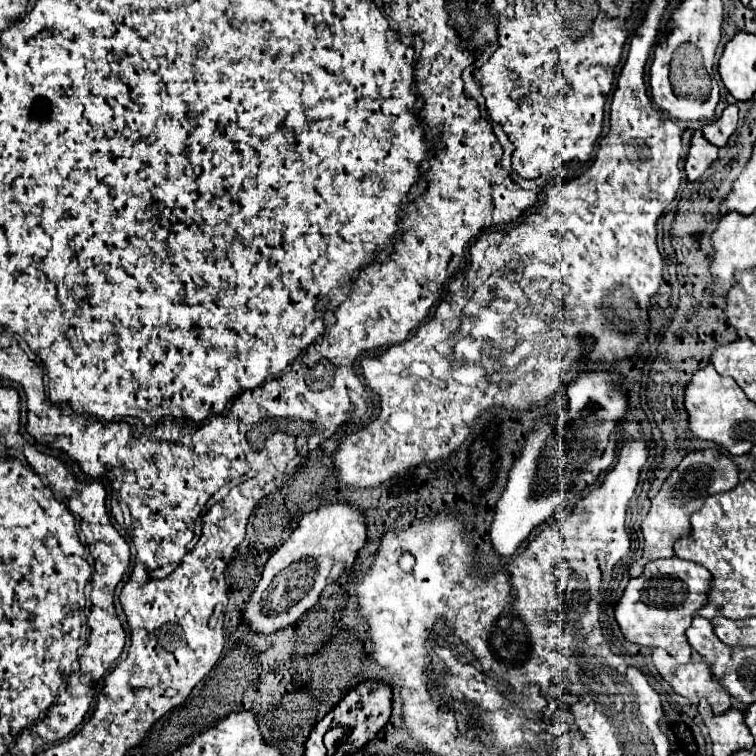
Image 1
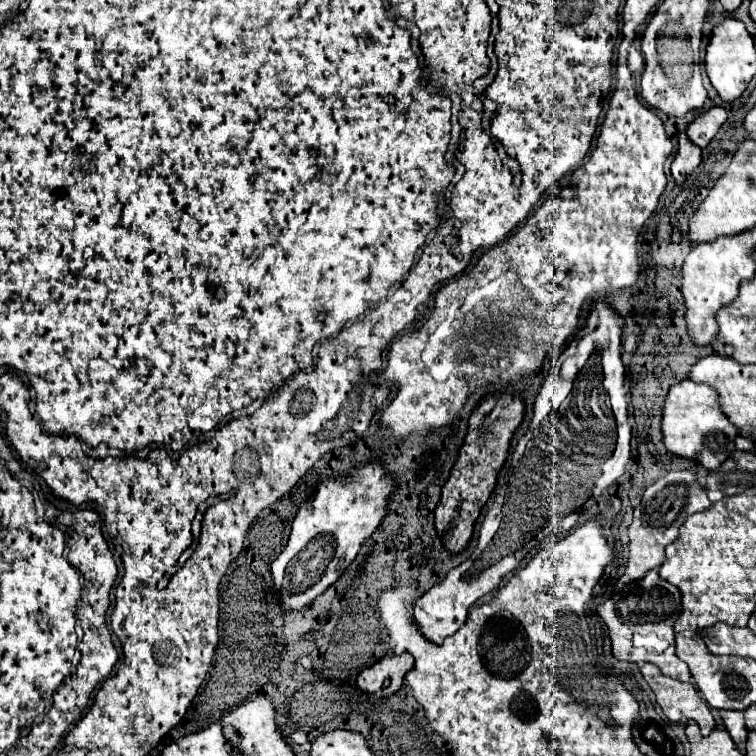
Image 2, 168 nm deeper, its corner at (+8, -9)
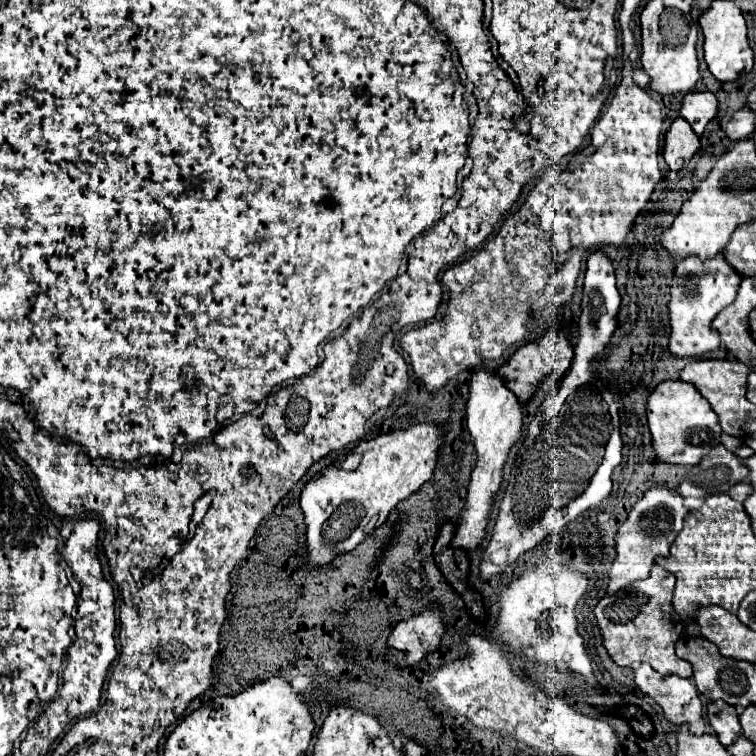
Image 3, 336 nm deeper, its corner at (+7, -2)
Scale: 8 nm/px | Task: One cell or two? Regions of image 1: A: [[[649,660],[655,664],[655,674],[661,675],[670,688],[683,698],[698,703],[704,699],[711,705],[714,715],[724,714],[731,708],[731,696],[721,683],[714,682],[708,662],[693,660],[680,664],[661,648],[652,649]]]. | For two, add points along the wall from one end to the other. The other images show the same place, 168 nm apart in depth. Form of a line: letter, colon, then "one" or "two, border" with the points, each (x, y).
A: one

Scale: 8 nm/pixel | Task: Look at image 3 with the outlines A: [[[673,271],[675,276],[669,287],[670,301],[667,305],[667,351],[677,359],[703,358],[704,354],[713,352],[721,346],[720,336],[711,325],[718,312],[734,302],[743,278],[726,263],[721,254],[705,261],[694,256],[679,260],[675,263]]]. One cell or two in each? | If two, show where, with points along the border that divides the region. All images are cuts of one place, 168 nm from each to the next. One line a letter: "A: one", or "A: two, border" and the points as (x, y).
A: one

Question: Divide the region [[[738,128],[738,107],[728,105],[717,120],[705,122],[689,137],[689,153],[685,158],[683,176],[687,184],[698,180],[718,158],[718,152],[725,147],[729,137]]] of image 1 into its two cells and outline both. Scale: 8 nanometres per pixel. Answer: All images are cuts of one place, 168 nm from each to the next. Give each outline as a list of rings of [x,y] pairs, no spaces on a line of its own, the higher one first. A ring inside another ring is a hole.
[[[735,104],[728,105],[717,120],[705,122],[700,128],[703,137],[710,144],[714,144],[719,149],[725,147],[729,137],[738,128],[738,107]]]
[[[702,129],[695,130],[689,137],[690,141],[689,153],[685,158],[685,165],[683,169],[683,176],[687,184],[691,184],[698,180],[704,172],[711,166],[711,164],[718,158],[719,147],[710,144],[706,138],[703,137]]]

